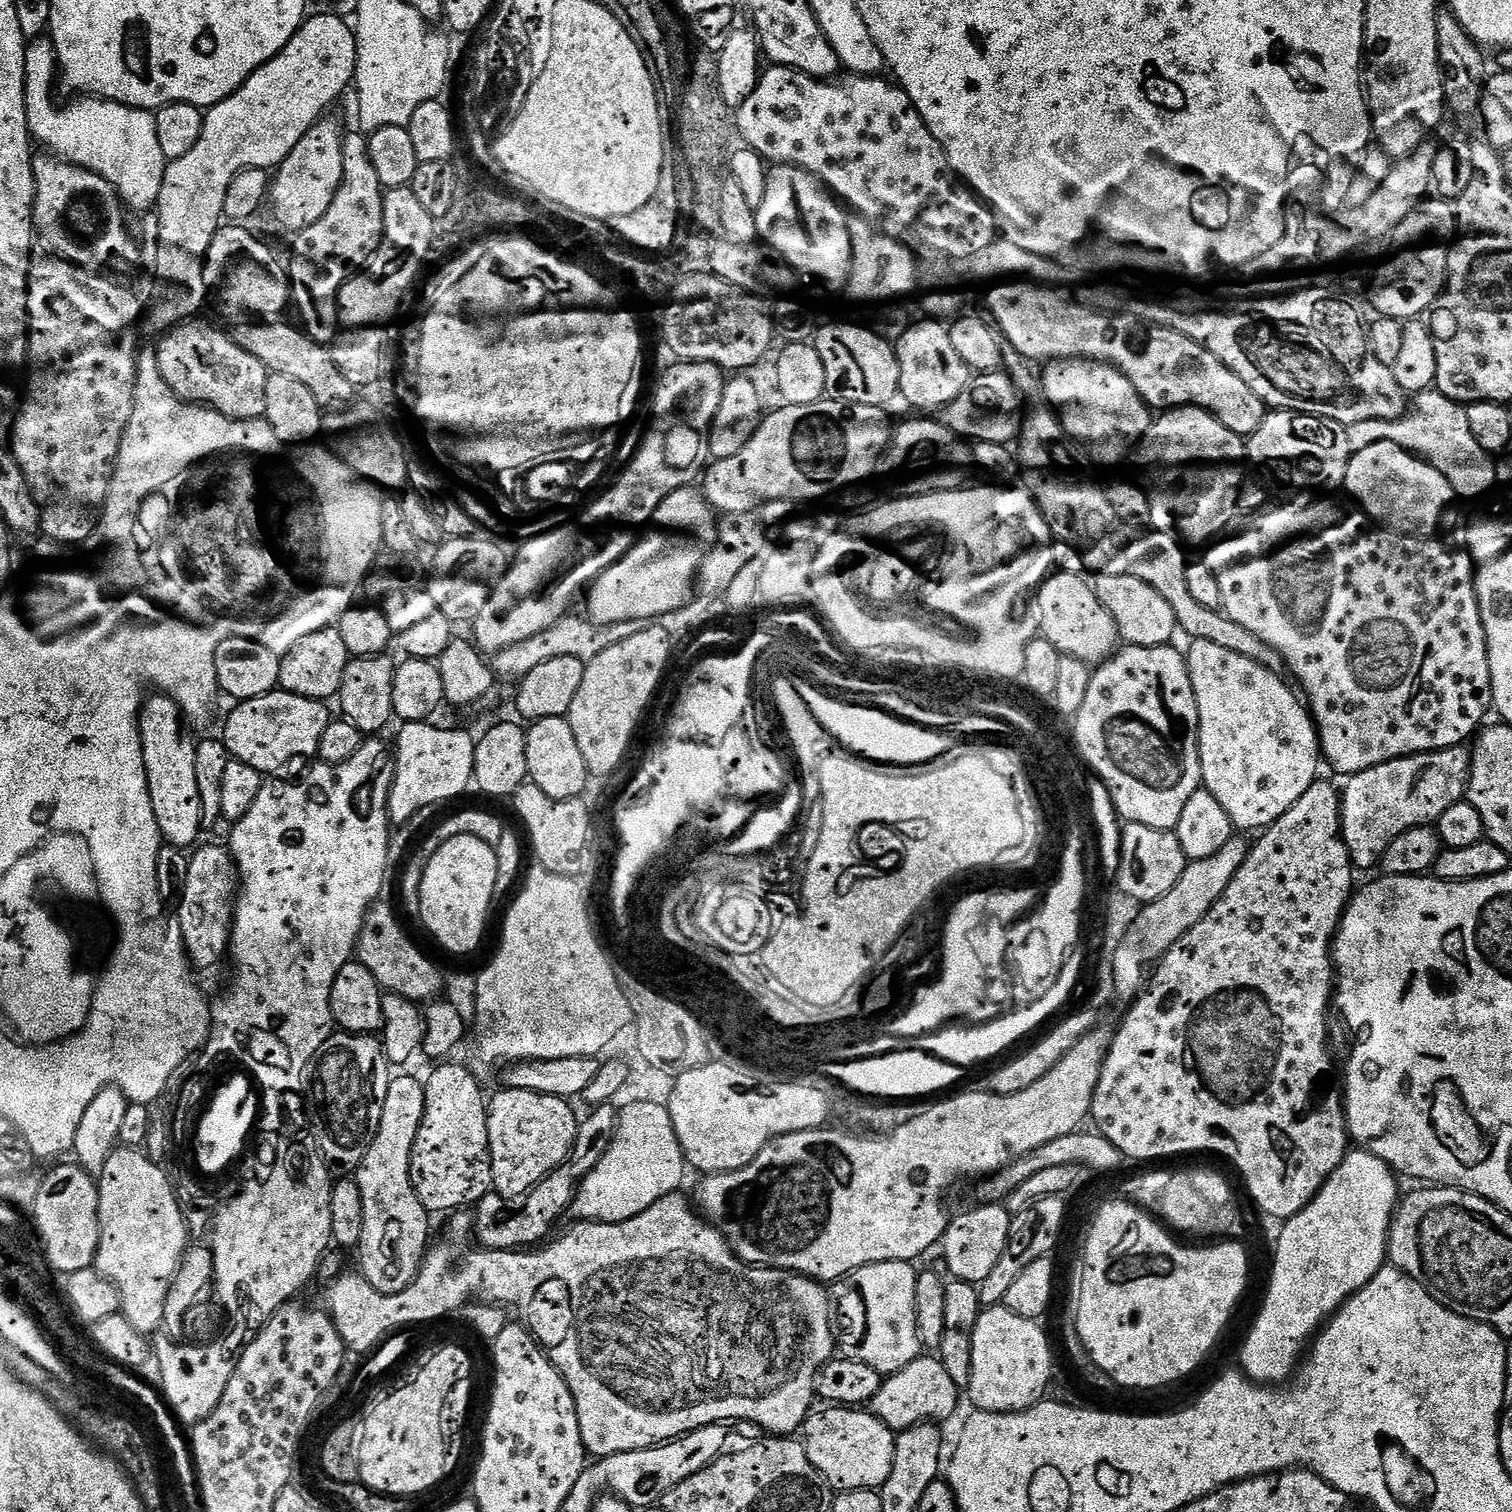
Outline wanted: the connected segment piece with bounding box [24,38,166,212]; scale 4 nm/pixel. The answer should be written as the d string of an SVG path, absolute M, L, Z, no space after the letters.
M33 39L24 50L24 101L29 133L37 141L40 139L51 155L106 178L131 211L151 211L161 193L166 163L162 146L158 146L155 115L149 109L131 108L87 94L72 98L76 100L65 108L56 108L52 101L55 80L58 65L51 39Z

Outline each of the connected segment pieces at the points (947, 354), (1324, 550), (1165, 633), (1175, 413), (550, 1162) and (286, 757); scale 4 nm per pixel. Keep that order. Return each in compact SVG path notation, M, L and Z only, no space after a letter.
M923 318L909 323L908 329L900 340L895 341L898 370L900 371L899 395L912 408L925 408L932 414L944 409L962 390L966 390L970 379L970 370L962 358L954 351L950 343L947 327L939 319Z
M1312 504L1309 508L1271 508L1255 513L1249 519L1252 521L1241 532L1233 536L1225 535L1209 543L1206 548L1208 553L1202 556L1202 563L1218 580L1220 608L1227 620L1242 630L1248 630L1266 646L1273 648L1279 654L1283 667L1289 668L1293 678L1300 683L1299 691L1306 697L1316 735L1320 740L1323 763L1327 767L1329 764L1341 778L1347 778L1379 764L1400 760L1403 756L1417 756L1419 752L1440 752L1444 748L1463 745L1464 739L1468 735L1471 737L1485 723L1484 715L1492 708L1490 664L1476 602L1476 581L1471 557L1462 550L1451 552L1446 545L1439 544L1436 538L1402 536L1398 532L1374 526L1373 521L1359 511L1347 512L1336 504Z
M1096 576L1094 587L1098 602L1114 622L1117 637L1125 645L1153 648L1173 643L1172 635L1177 635L1178 632L1174 612L1156 590L1150 590L1150 586L1138 582L1138 578L1125 576Z
M1185 406L1157 415L1148 432L1138 442L1139 452L1140 468L1148 475L1146 495L1150 506L1150 524L1155 531L1175 534L1185 545L1201 546L1225 531L1223 528L1231 522L1232 516L1237 515L1236 499L1242 483L1239 468L1240 463L1243 465L1246 460L1245 437L1222 426L1222 422L1218 422L1218 418L1211 416L1204 408Z
M505 1087L487 1101L492 1186L505 1198L523 1198L572 1155L578 1115L569 1101L550 1094Z
M283 690L268 692L253 700L237 703L235 707L229 714L222 733L228 755L261 774L280 774L291 760L296 760L299 756L315 757L330 723L327 703L295 696Z

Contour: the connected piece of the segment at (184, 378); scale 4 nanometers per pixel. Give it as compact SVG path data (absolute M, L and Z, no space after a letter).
M192 318L175 328L168 329L159 337L160 345L154 348L158 370L162 378L174 390L174 394L189 404L199 404L213 408L231 420L258 420L266 417L266 382L269 378L268 368L254 354L246 354L238 342L232 340L227 331L207 324L204 318Z

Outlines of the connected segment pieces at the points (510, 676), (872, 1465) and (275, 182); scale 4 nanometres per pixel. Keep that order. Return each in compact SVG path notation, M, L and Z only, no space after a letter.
M572 614L564 617L548 631L528 639L525 643L516 644L504 652L496 653L491 659L493 675L500 681L519 682L523 680L526 674L530 674L535 667L553 660L554 658L574 657L584 663L588 663L597 657L604 649L632 637L638 630L637 623L609 624L604 627L593 624L585 617L576 618Z
M828 1406L825 1412L813 1411L802 1425L802 1443L810 1462L820 1472L829 1489L837 1493L853 1492L863 1488L879 1490L883 1488L890 1470L894 1470L894 1450L896 1436L891 1428L886 1427L871 1411L861 1410L856 1406Z
M332 114L325 115L317 124L310 126L306 134L302 134L302 142L290 150L290 154L275 169L270 180L270 208L272 216L289 234L301 232L306 226L314 226L326 210L330 210L330 202L334 202L334 194L342 182L342 146L346 128L343 128Z

